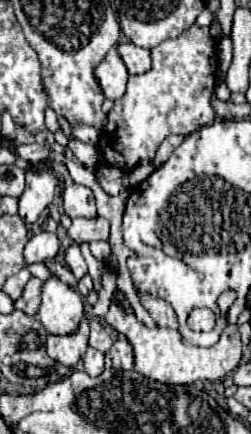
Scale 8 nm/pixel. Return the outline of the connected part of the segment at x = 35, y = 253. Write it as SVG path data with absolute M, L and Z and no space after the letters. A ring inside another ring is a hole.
M39 232L35 236L31 236L31 240L25 246L23 258L25 264L37 264L37 262L47 262L53 260L55 254L59 250L59 240L53 232Z

